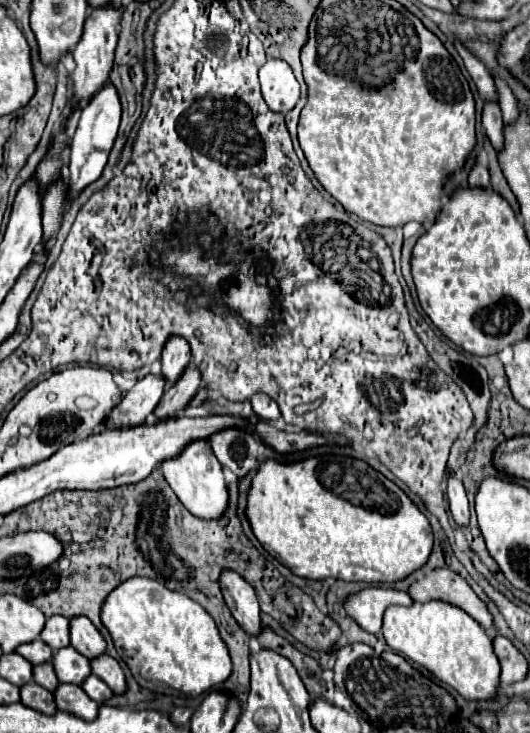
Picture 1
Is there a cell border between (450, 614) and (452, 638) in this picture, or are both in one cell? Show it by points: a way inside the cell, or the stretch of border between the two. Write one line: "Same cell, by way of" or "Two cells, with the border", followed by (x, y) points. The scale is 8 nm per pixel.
Same cell, by way of (448, 626)

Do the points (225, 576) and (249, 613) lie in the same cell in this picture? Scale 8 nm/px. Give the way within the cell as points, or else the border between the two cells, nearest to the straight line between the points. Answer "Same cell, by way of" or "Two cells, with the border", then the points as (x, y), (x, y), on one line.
Same cell, by way of (228, 581)

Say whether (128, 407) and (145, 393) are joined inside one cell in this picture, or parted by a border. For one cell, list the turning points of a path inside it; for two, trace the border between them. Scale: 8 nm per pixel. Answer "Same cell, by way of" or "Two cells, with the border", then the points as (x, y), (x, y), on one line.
Same cell, by way of (135, 399)

